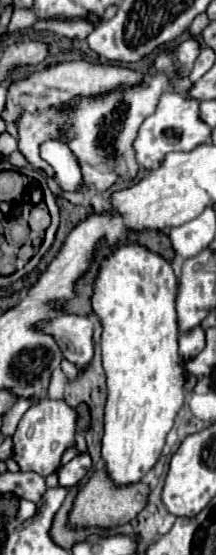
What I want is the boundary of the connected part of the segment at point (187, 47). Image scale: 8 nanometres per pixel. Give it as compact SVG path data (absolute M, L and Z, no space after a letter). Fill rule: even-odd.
M195 39L183 41L173 53L163 51L157 57L157 73L147 75L145 83L135 87L135 89L125 89L125 91L115 91L109 93L101 99L91 99L91 97L77 97L77 107L69 109L69 111L55 111L49 109L45 113L23 113L23 117L19 119L17 127L19 127L19 151L25 155L25 159L29 161L29 165L47 171L49 175L53 175L51 167L39 157L39 145L49 139L63 139L73 153L77 155L77 161L81 165L83 171L83 187L81 191L105 191L115 183L115 173L119 173L125 179L133 179L137 175L137 161L133 155L133 139L137 137L137 129L143 123L145 117L149 117L155 107L159 97L163 95L163 87L173 79L173 77L183 77L191 71L195 59L199 55L199 43ZM67 127L67 133L61 135L59 131Z

